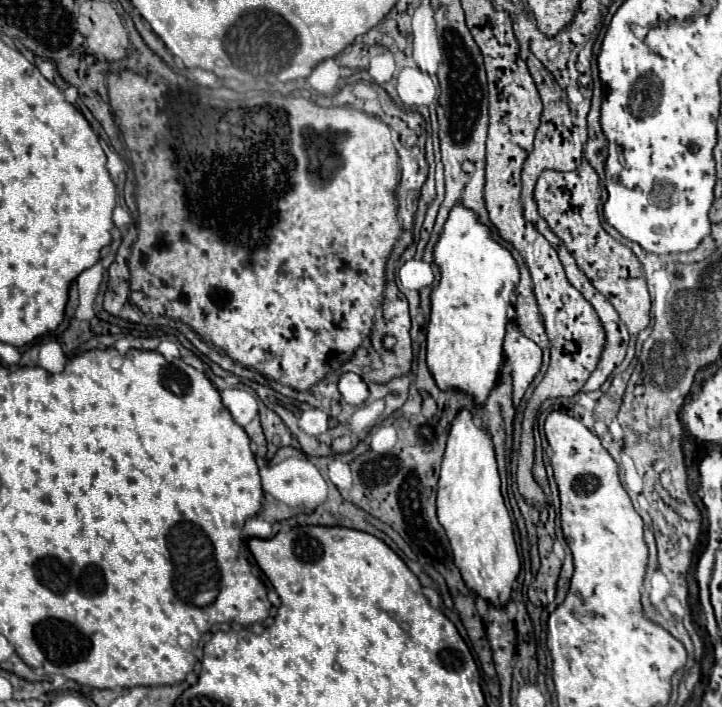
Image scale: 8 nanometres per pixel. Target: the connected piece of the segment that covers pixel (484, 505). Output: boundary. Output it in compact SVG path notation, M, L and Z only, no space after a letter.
M459 410L451 422L445 456L441 462L437 516L451 542L455 564L469 588L491 604L505 606L521 562L513 538L511 516L501 496L501 482L495 462L491 434L473 420L469 410Z

